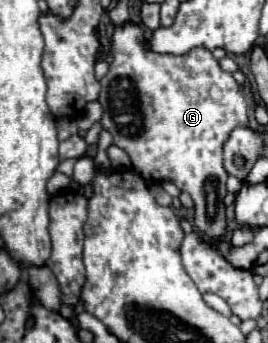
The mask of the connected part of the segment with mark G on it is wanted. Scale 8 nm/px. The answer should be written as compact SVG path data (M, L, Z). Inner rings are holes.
M127 23L115 29L113 63L101 79L99 103L103 105L101 125L113 135L113 143L129 153L133 169L143 179L171 181L181 191L187 191L195 201L195 227L207 241L225 237L225 205L227 171L223 167L223 145L235 127L249 127L247 101L231 73L219 67L219 61L205 47L195 47L185 55L153 53L143 41L143 29Z

